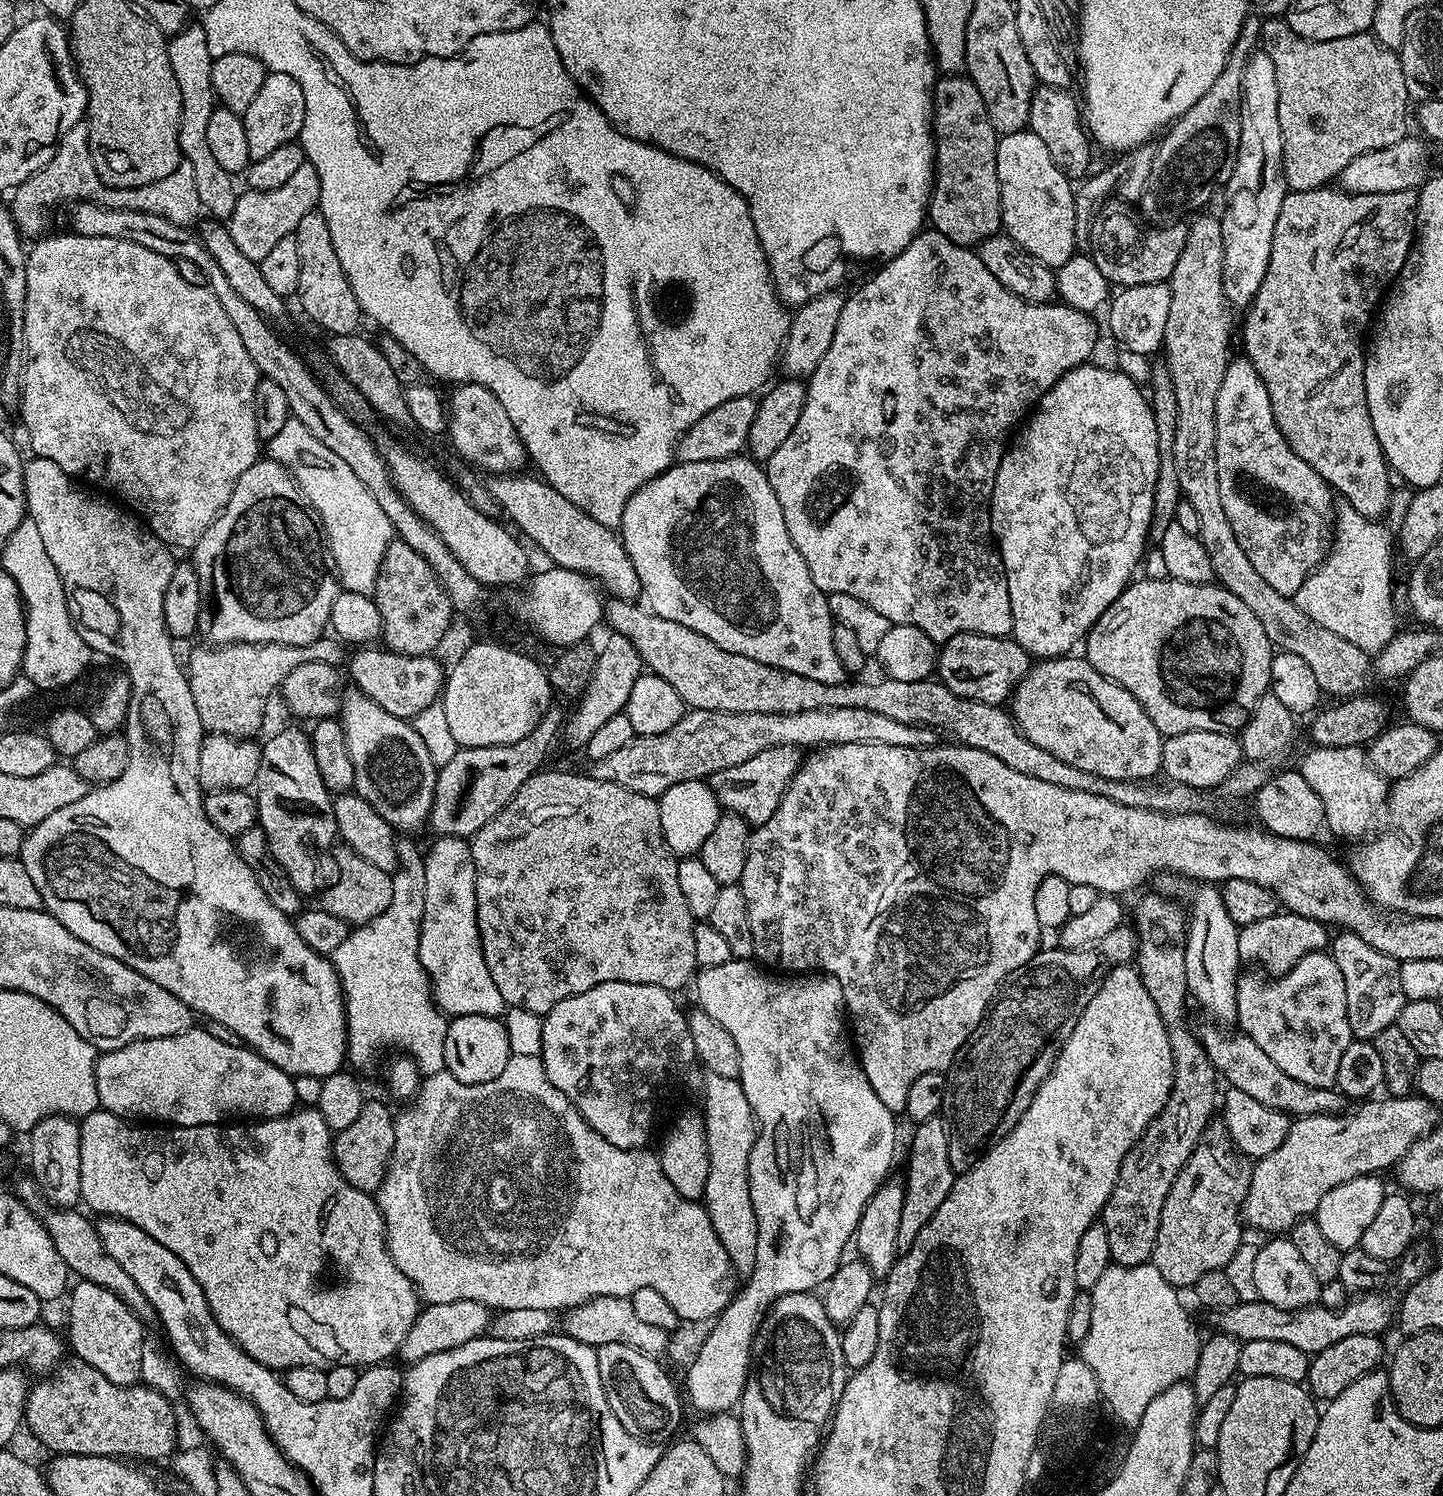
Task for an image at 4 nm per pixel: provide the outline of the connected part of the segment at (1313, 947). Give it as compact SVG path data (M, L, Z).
M1287 910L1277 911L1275 916L1262 918L1262 922L1250 922L1250 926L1240 928L1238 934L1238 954L1245 965L1261 964L1265 973L1273 977L1284 975L1311 952L1322 952L1329 947L1329 925L1314 918L1302 918Z

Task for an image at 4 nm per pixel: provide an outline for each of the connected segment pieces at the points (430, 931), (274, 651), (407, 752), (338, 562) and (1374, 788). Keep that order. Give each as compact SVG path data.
M436 836L433 841L432 849L427 849L424 856L426 896L418 952L421 965L431 980L432 997L440 1011L449 1017L466 1014L503 1017L506 1005L498 986L494 986L494 978L490 978L490 966L486 966L476 921L476 867L471 843L462 836Z
M328 634L321 636L314 642L306 646L286 646L285 644L234 644L231 646L203 646L204 648L196 648L192 652L192 657L186 660L186 671L188 674L188 685L190 686L190 694L194 694L194 706L198 706L198 718L202 718L202 726L205 733L215 734L217 736L238 736L241 738L252 738L257 734L256 731L264 724L264 711L268 708L268 699L272 695L277 695L278 689L283 685L285 678L290 674L290 670L294 670L294 666L298 666L302 662L324 662L327 665L341 667L347 659L348 652L345 645L337 638Z
M359 690L349 691L345 695L338 719L344 728L344 741L350 762L354 762L352 788L355 795L370 802L370 806L374 806L374 810L378 810L378 814L382 814L382 818L386 818L386 822L390 822L393 829L401 833L412 834L415 833L415 828L420 828L423 824L425 827L429 823L432 803L436 797L438 765L432 760L430 750L419 736L418 730L409 721L394 714L386 714L382 706L378 706L369 696L363 696Z
M289 419L274 438L267 441L266 452L271 459L287 468L300 487L301 494L324 522L324 537L332 550L332 566L336 569L338 584L343 591L372 596L383 556L394 539L390 518L382 514L382 506L374 502L374 494L358 482L354 470L338 458L328 447L322 446L302 422Z
M1319 746L1313 747L1311 749L1313 752L1305 758L1301 764L1298 764L1298 771L1302 774L1302 778L1306 778L1306 783L1314 789L1314 794L1318 794L1318 798L1322 798L1322 806L1324 807L1324 822L1327 831L1332 831L1336 836L1360 836L1368 828L1368 819L1379 810L1380 807L1385 807L1386 801L1390 796L1390 781L1381 774L1377 768L1372 765L1368 760L1367 751L1364 748L1359 748L1358 746L1338 746L1337 748L1321 748Z

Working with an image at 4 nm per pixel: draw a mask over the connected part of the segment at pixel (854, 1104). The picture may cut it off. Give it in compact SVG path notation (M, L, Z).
M732 959L730 962L722 962L722 966L710 966L700 968L695 973L694 985L696 984L696 996L700 999L699 1007L714 1022L726 1026L734 1038L734 1046L738 1046L738 1062L740 1063L739 1082L742 1090L746 1094L746 1102L750 1102L752 1112L756 1116L758 1131L754 1150L750 1150L750 1162L748 1163L748 1181L750 1182L750 1202L754 1206L754 1218L756 1219L756 1229L758 1230L758 1246L754 1250L754 1270L746 1277L744 1289L733 1295L732 1300L714 1321L712 1333L700 1344L700 1349L696 1352L696 1357L692 1360L692 1365L688 1368L688 1377L684 1384L688 1387L686 1400L693 1404L700 1411L700 1414L715 1414L717 1412L727 1412L735 1409L740 1403L740 1395L744 1389L744 1383L748 1380L748 1370L752 1366L752 1343L756 1341L756 1331L760 1329L760 1324L764 1320L764 1315L768 1313L773 1302L783 1296L789 1296L795 1292L811 1293L812 1288L823 1286L838 1270L838 1266L845 1259L850 1245L853 1243L856 1227L864 1213L864 1207L870 1202L870 1198L875 1194L880 1185L889 1179L892 1168L892 1159L896 1156L896 1120L897 1117L874 1094L866 1074L861 1070L858 1057L850 1043L849 1033L846 1031L846 1009L844 1006L844 995L842 994L842 982L838 978L828 975L826 972L809 972L807 974L773 974L765 970L759 963L752 960Z

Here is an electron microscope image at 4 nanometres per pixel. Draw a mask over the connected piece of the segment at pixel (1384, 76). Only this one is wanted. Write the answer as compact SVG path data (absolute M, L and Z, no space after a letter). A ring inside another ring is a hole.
M1268 18L1261 23L1260 40L1262 51L1270 54L1270 62L1274 62L1274 78L1278 82L1278 122L1282 122L1284 143L1284 180L1291 191L1305 192L1331 185L1340 172L1346 170L1346 165L1358 158L1358 154L1394 146L1394 142L1409 135L1410 93L1406 74L1402 74L1402 62L1393 49L1378 43L1375 36L1359 32L1350 38L1307 40L1294 34L1287 19Z

